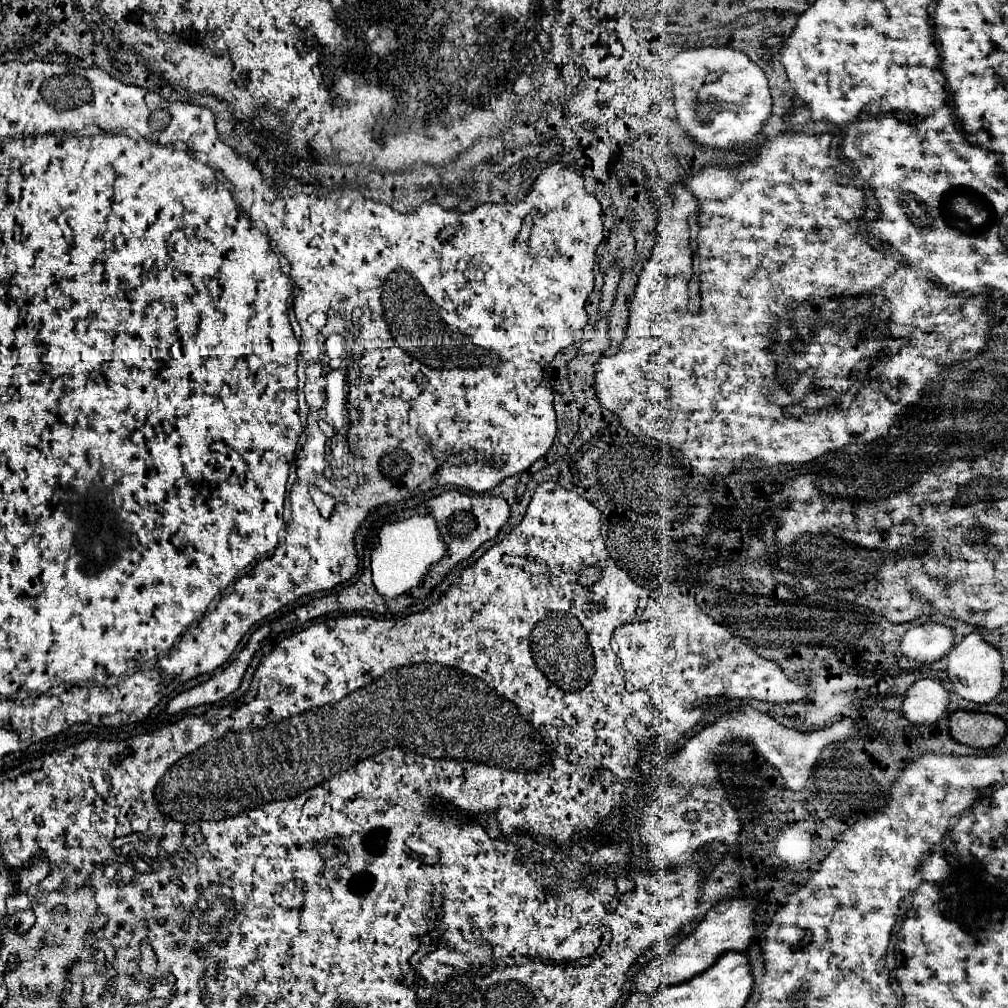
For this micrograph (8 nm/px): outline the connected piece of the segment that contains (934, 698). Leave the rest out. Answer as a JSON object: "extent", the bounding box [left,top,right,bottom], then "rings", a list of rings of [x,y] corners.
{"extent":[902,678,950,726],"rings":[[[924,678],[908,690],[902,712],[912,724],[932,726],[946,714],[948,704],[950,692],[942,686],[942,682],[934,678]]]}

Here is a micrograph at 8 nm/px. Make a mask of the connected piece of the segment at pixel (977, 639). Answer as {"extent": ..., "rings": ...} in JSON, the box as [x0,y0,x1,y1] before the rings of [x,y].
{"extent":[948,632,1004,702],"rings":[[[978,632],[968,634],[958,646],[948,652],[948,678],[954,686],[954,692],[970,702],[992,702],[994,696],[1002,690],[1004,670],[1002,670],[1002,656],[1000,652],[986,642]]]}

